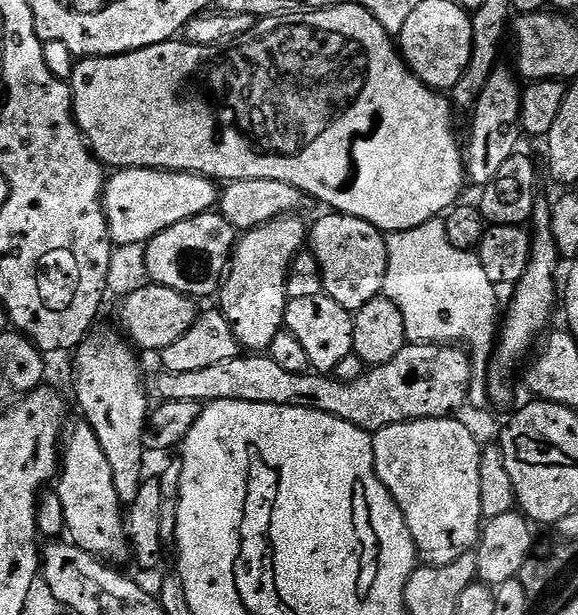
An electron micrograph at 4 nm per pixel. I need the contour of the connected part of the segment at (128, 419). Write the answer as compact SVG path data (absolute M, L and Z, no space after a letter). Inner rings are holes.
M117 330L96 332L86 336L80 348L76 349L73 392L81 407L80 415L91 426L91 430L95 430L99 446L103 446L103 454L107 454L107 466L111 466L115 494L121 504L127 506L135 502L135 494L139 494L143 479L141 459L147 456L145 421L151 411L150 397L146 385L145 388L141 385L141 364L130 341Z

